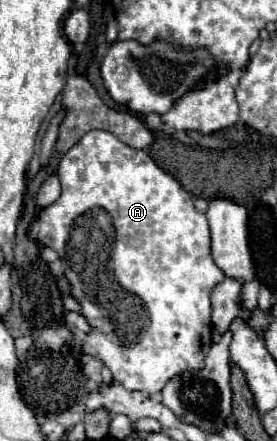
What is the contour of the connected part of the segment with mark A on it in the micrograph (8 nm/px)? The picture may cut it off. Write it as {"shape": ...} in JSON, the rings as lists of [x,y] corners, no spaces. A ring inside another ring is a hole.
{"shape":[[[105,130],[87,132],[67,154],[63,154],[63,158],[59,160],[59,166],[57,166],[57,174],[59,174],[63,192],[53,206],[47,206],[39,212],[37,220],[31,226],[31,238],[53,248],[61,256],[63,266],[65,266],[65,276],[69,278],[71,288],[73,288],[73,296],[81,304],[81,314],[85,316],[85,320],[93,328],[91,334],[85,336],[85,344],[99,354],[103,364],[111,370],[113,380],[117,380],[127,390],[157,394],[163,390],[163,386],[173,376],[201,370],[201,366],[205,362],[205,350],[207,350],[207,344],[211,338],[211,290],[221,280],[225,280],[225,274],[215,266],[215,262],[211,258],[211,246],[209,246],[211,240],[209,240],[207,218],[205,218],[205,214],[197,212],[197,208],[193,206],[195,196],[191,192],[187,192],[173,176],[163,172],[149,158],[147,152],[129,148],[117,136],[113,136],[111,132],[105,132]],[[135,296],[141,300],[143,306],[135,306]]]}

